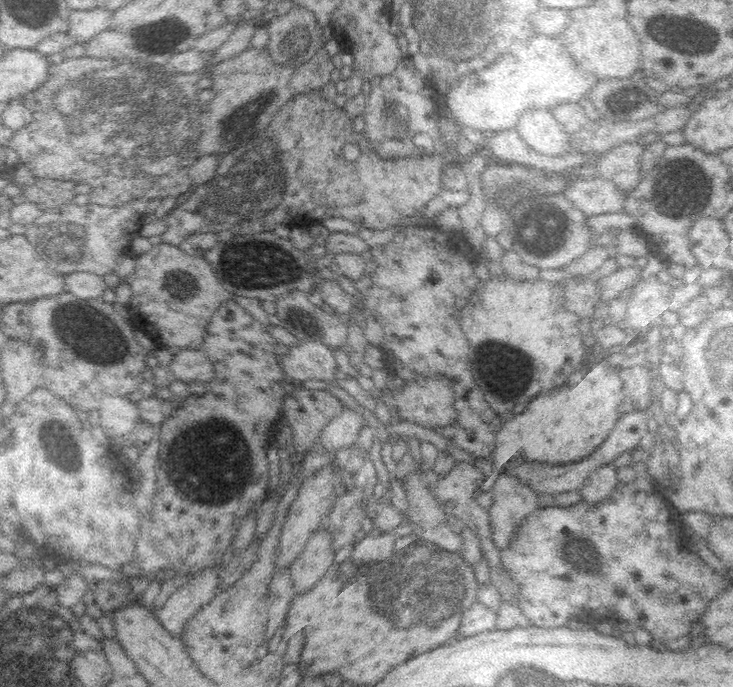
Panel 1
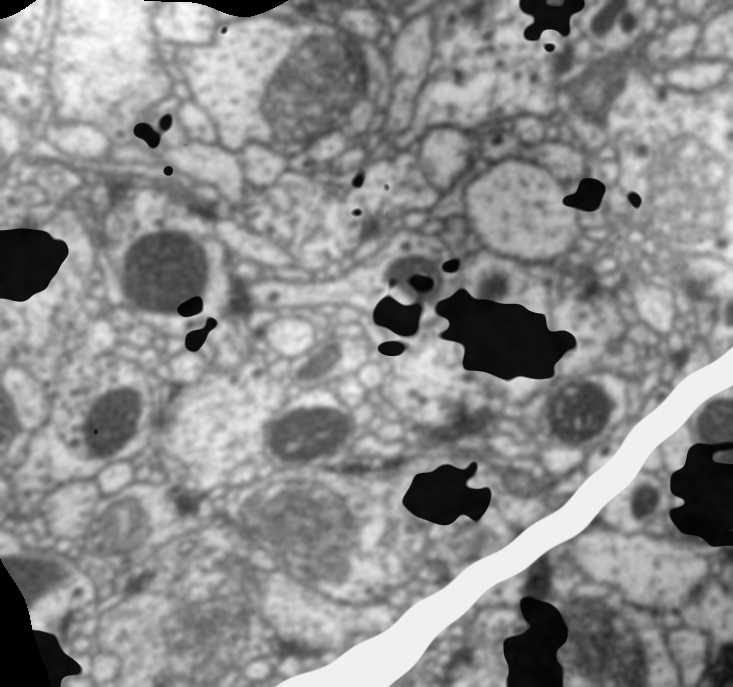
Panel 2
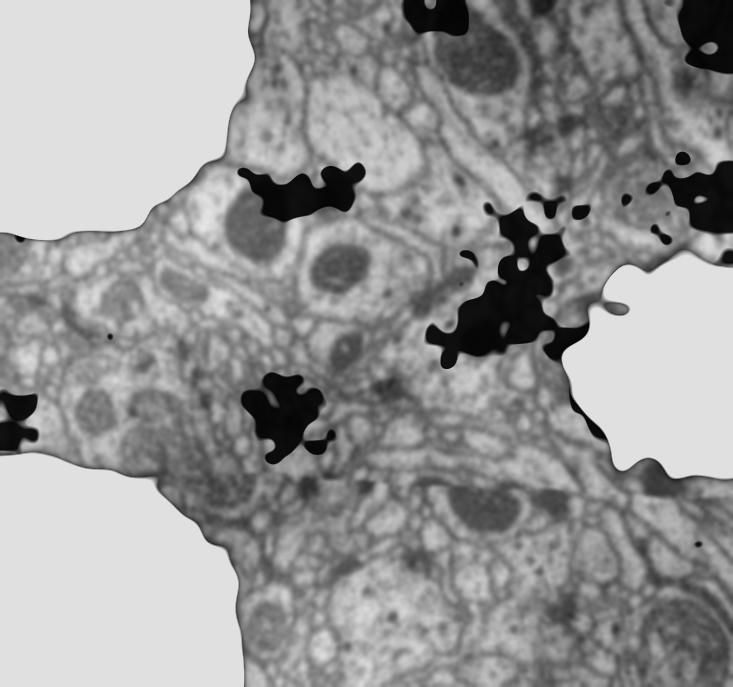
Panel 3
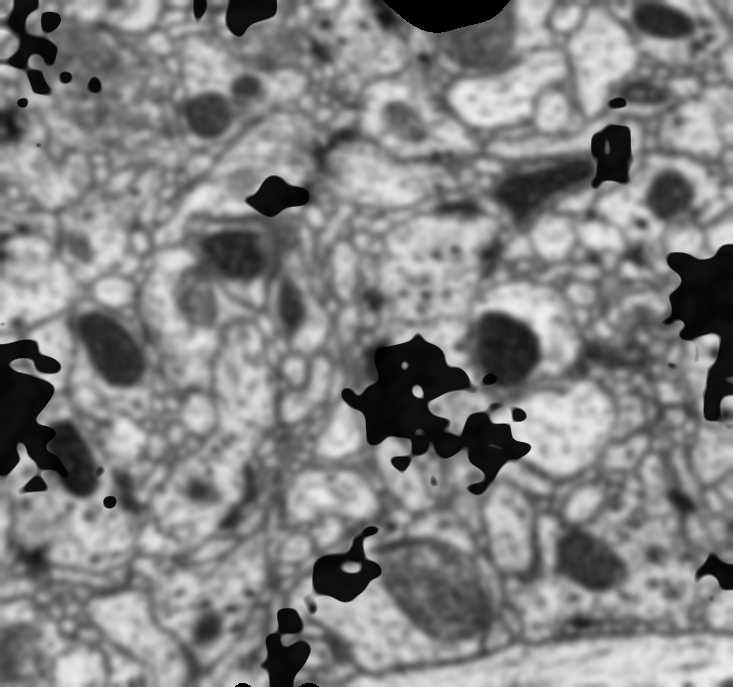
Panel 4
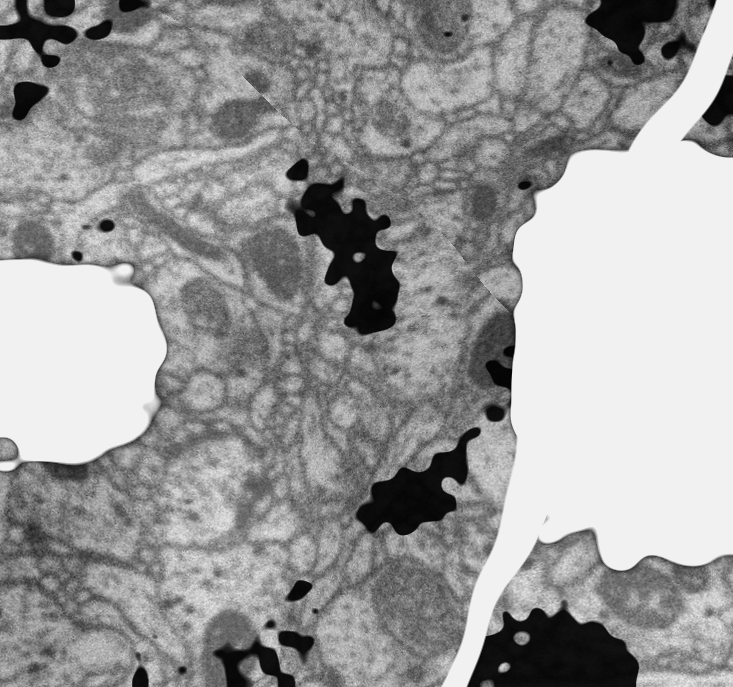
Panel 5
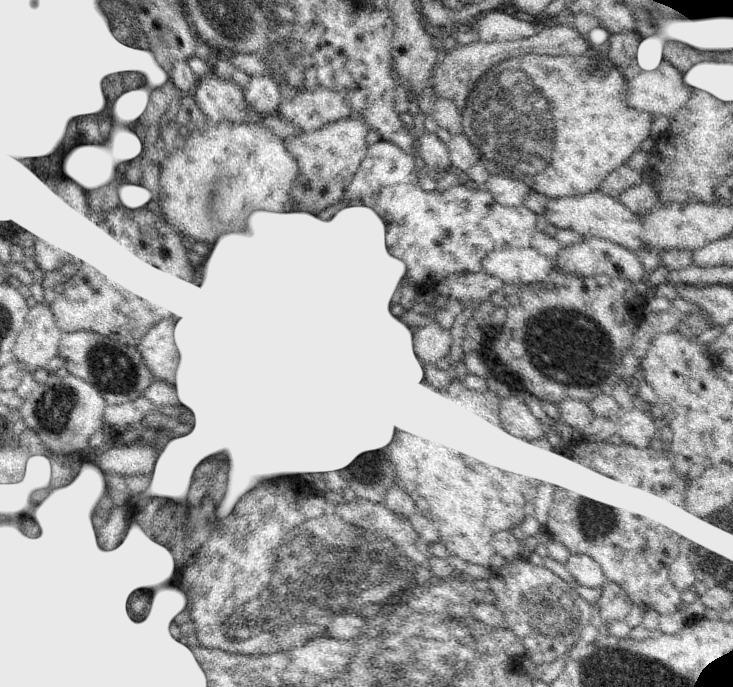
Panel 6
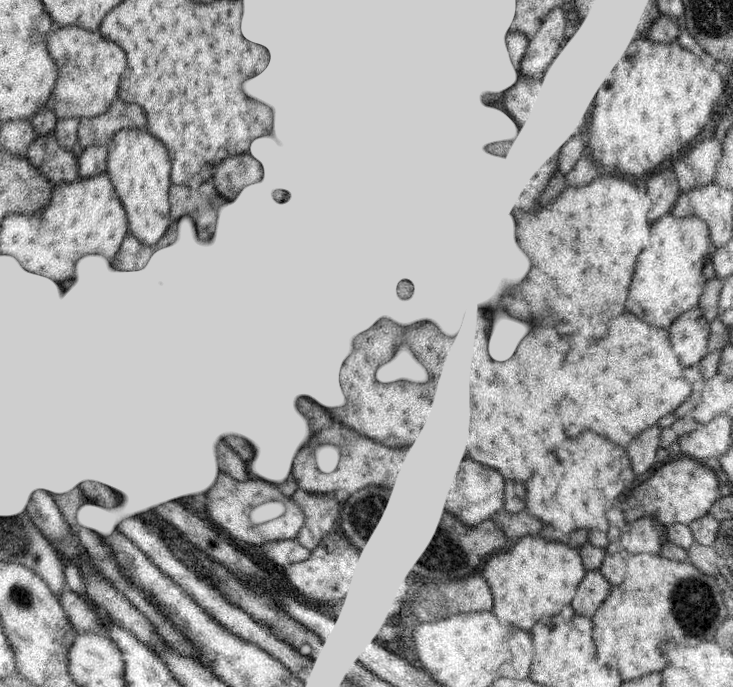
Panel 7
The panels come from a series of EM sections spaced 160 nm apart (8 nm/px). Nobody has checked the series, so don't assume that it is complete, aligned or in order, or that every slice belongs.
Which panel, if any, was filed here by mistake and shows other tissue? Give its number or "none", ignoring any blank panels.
7

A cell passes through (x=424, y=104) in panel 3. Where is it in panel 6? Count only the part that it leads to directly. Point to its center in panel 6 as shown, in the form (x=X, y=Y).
(x=262, y=94)

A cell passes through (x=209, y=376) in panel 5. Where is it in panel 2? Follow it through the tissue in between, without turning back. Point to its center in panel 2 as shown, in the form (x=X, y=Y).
(x=186, y=367)

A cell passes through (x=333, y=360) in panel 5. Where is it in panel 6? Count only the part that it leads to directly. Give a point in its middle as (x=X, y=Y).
(x=428, y=342)

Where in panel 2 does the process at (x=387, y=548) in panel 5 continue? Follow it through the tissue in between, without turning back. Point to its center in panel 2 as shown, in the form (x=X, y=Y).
(x=359, y=118)

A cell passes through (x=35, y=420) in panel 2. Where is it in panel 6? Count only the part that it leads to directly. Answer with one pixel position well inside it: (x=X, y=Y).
(x=713, y=489)

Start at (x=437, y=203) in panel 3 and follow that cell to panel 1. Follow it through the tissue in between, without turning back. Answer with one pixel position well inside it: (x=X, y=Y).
(x=514, y=500)

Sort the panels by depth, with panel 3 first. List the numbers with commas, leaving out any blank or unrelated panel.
3, 6, 2, 1, 4, 5

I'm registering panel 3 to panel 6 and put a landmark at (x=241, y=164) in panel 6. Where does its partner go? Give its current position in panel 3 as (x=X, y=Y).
(x=393, y=140)

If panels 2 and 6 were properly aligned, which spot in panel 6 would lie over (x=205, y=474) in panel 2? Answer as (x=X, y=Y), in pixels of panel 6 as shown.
(x=474, y=545)

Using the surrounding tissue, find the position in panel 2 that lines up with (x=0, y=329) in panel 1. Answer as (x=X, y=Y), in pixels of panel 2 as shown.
(x=32, y=453)

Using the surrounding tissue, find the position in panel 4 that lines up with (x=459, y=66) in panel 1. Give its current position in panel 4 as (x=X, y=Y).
(x=475, y=74)

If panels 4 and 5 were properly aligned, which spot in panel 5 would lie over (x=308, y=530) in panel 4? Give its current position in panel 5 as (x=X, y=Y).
(x=318, y=529)

